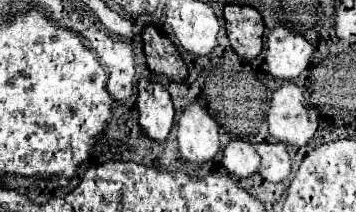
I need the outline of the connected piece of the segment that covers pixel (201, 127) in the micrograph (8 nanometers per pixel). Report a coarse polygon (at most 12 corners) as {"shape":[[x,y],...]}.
{"shape":[[190,105],[178,121],[178,147],[188,163],[220,151],[218,125]]}

